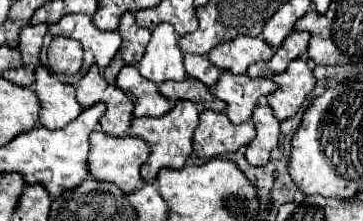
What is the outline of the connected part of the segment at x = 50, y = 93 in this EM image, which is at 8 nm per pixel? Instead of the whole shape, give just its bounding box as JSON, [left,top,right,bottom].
[35,66,81,130]

